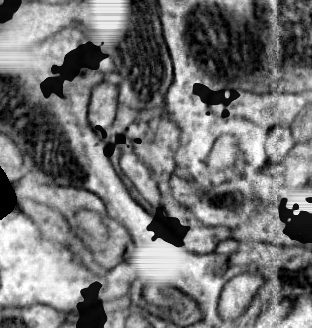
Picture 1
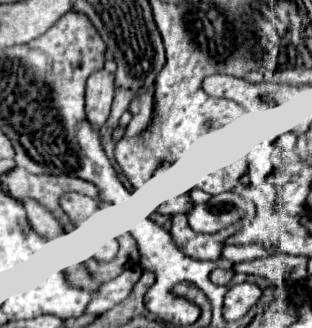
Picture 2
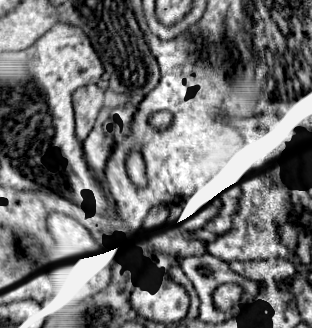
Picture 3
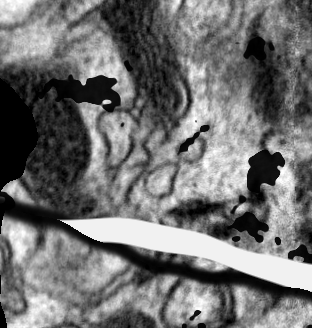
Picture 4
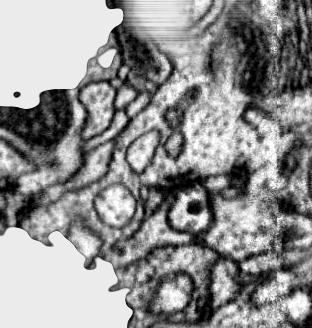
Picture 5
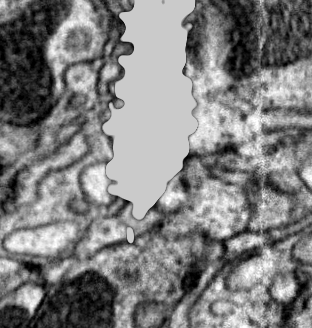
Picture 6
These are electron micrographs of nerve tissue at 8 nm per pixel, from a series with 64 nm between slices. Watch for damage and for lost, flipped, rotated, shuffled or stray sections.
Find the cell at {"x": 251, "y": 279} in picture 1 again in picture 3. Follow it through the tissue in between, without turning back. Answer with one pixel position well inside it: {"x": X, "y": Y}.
{"x": 225, "y": 297}

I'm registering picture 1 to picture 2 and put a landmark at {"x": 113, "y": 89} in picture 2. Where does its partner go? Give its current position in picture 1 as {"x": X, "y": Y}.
{"x": 118, "y": 100}

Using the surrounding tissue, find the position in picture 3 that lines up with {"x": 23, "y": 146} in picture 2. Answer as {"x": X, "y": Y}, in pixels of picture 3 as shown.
{"x": 10, "y": 158}

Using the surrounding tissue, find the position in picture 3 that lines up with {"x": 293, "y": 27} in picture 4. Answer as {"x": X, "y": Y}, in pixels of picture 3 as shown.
{"x": 258, "y": 15}

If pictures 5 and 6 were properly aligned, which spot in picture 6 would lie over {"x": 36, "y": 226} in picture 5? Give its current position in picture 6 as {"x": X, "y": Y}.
{"x": 21, "y": 206}

